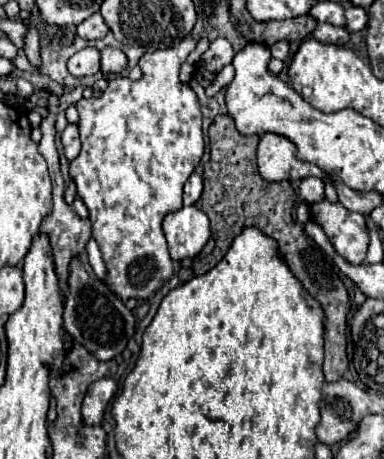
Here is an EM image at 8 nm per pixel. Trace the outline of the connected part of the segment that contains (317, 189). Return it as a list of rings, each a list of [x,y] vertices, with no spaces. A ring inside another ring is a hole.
[[[304,178],[300,182],[300,196],[308,204],[314,204],[324,198],[324,182],[320,178]]]

